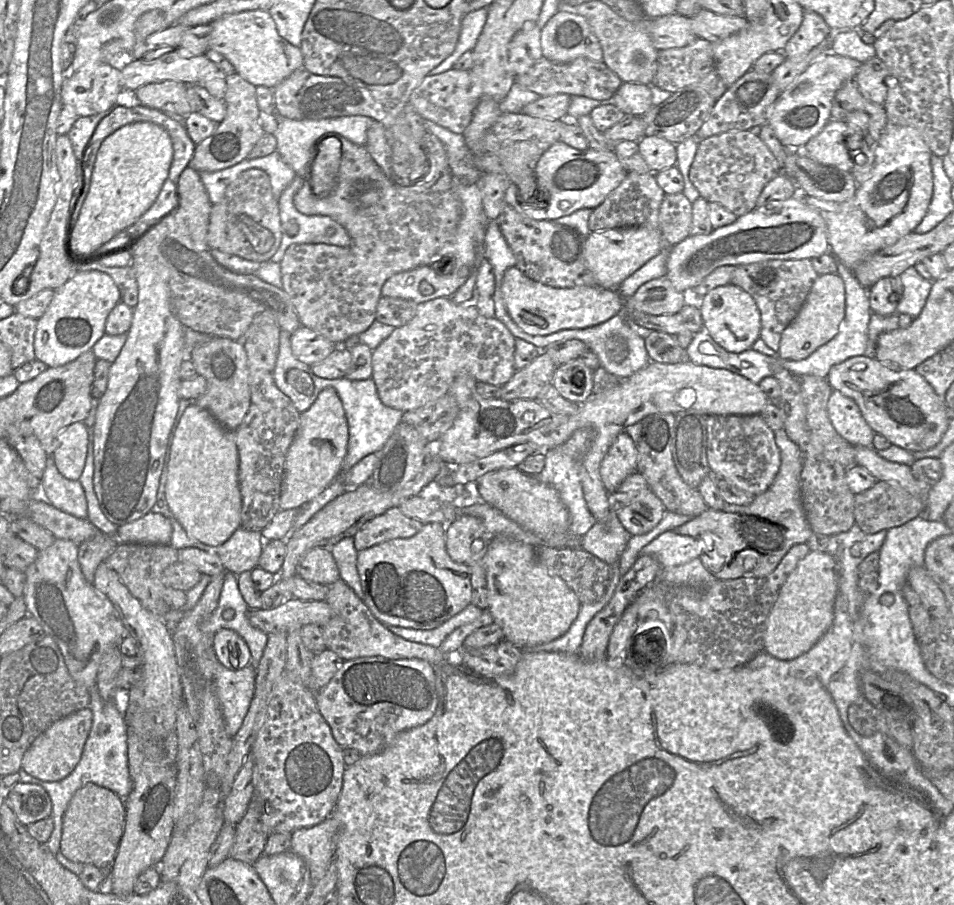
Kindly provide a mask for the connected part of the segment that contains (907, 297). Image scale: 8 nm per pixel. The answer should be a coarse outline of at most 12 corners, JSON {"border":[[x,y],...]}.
{"border":[[914,266],[899,275],[898,314],[916,319],[932,288]]}

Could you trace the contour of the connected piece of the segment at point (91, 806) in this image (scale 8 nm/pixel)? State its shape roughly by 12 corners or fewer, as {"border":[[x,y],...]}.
{"border":[[95,783],[71,798],[59,851],[111,869],[124,799]]}

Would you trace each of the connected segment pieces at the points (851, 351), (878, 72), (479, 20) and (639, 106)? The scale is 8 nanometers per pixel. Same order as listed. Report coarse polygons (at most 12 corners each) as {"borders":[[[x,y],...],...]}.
{"borders":[[[838,258],[845,315],[838,332],[803,360],[778,356],[759,337],[752,349],[802,375],[830,368],[868,354],[868,289]],[[877,56],[861,63],[855,81],[868,100],[883,105],[888,68]],[[487,8],[465,15],[453,53],[429,71],[452,69],[472,51],[487,20]],[[623,82],[613,105],[641,117],[653,106],[650,86]]]}

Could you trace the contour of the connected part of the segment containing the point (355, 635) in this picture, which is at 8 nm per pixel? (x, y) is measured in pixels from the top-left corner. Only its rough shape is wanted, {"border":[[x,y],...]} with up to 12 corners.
{"border":[[341,578],[329,584],[326,649],[344,661],[382,656],[433,666],[452,656],[376,620]]}

